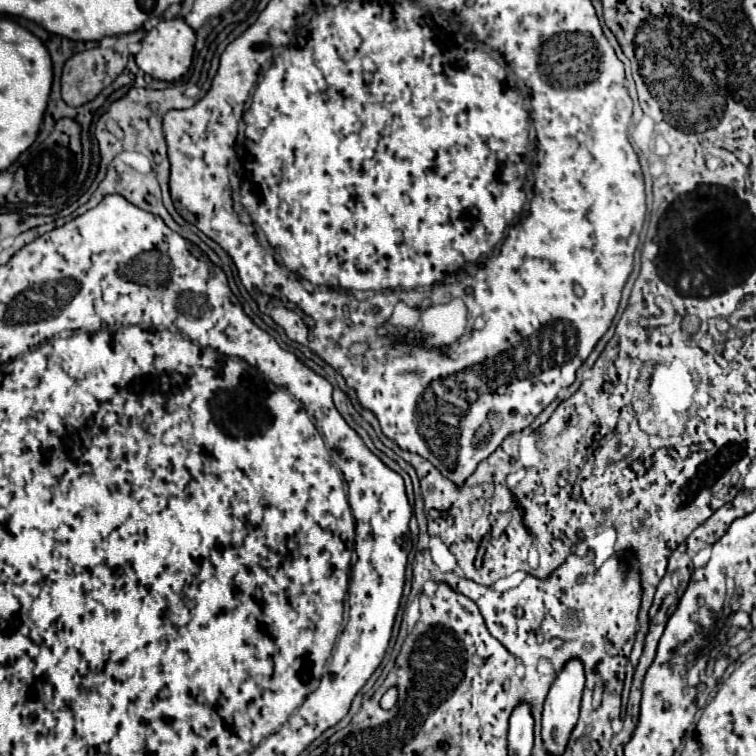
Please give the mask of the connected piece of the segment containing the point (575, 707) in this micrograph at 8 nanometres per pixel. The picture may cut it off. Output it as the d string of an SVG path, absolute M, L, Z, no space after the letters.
M569 659L563 665L563 669L557 673L557 677L549 689L549 695L545 699L545 707L543 707L543 731L541 731L541 735L543 735L545 747L551 755L561 755L565 751L569 733L573 731L577 717L579 717L579 703L581 703L583 685L585 685L585 671L583 671L581 661Z

